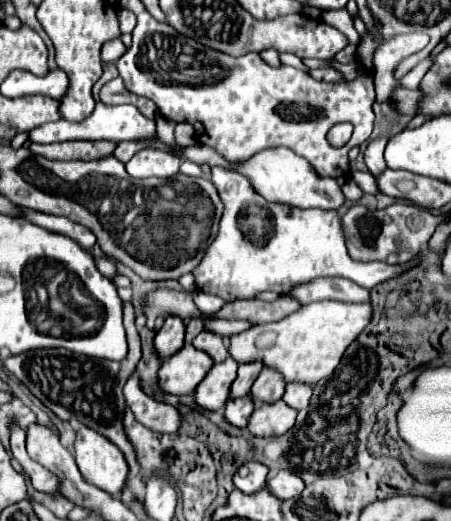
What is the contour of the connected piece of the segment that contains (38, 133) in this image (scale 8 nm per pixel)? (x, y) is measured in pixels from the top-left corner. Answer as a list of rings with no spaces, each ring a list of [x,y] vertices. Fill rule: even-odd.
[[[97,103],[93,113],[89,117],[85,117],[79,123],[73,121],[57,121],[57,123],[45,123],[45,127],[37,127],[31,129],[31,141],[33,143],[57,143],[57,141],[65,141],[65,139],[107,139],[107,141],[129,141],[129,139],[151,139],[155,137],[155,121],[145,119],[137,107],[133,105],[105,105],[105,103]]]

